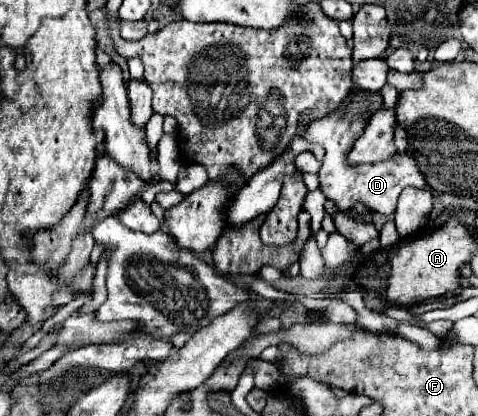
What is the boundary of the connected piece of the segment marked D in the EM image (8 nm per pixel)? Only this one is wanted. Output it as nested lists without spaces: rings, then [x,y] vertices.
[[[352,99],[352,103],[332,115],[332,117],[324,117],[314,121],[308,127],[306,139],[312,143],[320,143],[326,149],[326,157],[320,169],[320,183],[322,183],[322,193],[332,199],[336,203],[336,207],[340,211],[350,211],[356,203],[366,205],[372,213],[382,213],[382,215],[390,215],[396,209],[396,201],[398,195],[406,189],[406,187],[416,187],[416,189],[426,189],[426,179],[416,163],[416,159],[408,153],[400,153],[396,157],[392,157],[390,161],[382,161],[382,163],[358,163],[358,165],[350,165],[348,163],[348,153],[352,151],[356,139],[364,133],[364,127],[368,125],[370,113],[368,113],[368,103],[366,99]]]

